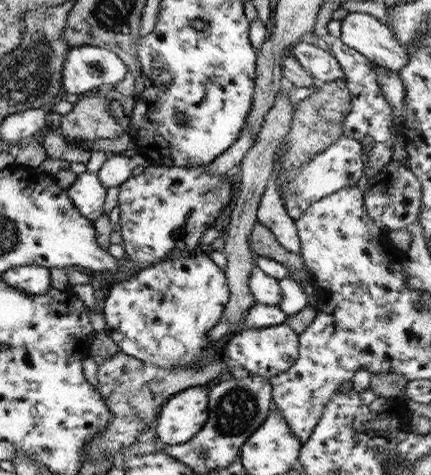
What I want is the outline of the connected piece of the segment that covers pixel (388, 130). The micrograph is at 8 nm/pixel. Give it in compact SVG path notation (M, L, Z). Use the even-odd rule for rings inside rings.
M338 37L331 43L330 53L341 67L344 84L350 91L351 98L351 109L345 116L341 136L349 136L360 142L363 141L363 135L370 135L371 139L373 139L373 147L369 150L369 158L365 156L365 159L367 159L365 175L369 179L381 166L384 166L392 159L392 147L394 144L392 107L380 90L373 63L363 57L364 55L355 51L352 47L347 47Z

